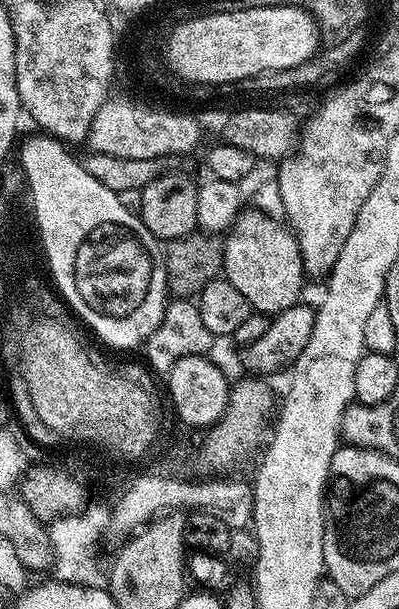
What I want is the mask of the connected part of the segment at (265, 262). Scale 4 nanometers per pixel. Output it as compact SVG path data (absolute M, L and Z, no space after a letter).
M257 209L241 210L223 244L223 278L246 297L253 312L271 317L301 302L300 290L306 282L302 253L295 234L279 218Z

